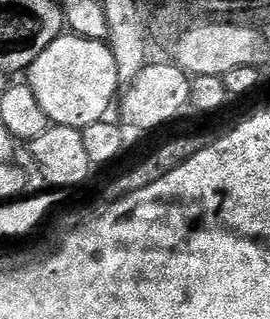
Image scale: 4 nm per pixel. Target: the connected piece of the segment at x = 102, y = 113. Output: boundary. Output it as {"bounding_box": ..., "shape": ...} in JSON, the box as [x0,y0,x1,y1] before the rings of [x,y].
{"bounding_box":[26,33,122,130],"shape":[[[61,33],[42,53],[28,65],[26,85],[34,92],[38,104],[42,104],[42,112],[46,112],[49,123],[53,126],[69,126],[75,130],[84,130],[90,124],[105,121],[109,117],[108,109],[113,109],[122,79],[112,50],[107,41],[99,38],[83,38],[80,34]]]}

